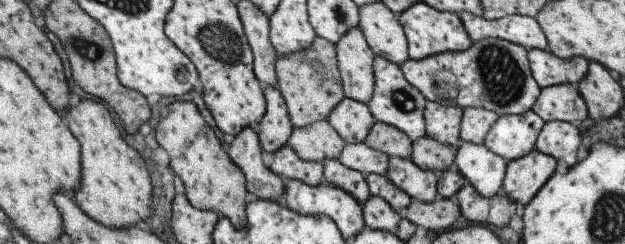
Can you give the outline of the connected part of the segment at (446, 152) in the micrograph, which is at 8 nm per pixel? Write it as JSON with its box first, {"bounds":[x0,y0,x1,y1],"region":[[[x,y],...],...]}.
{"bounds":[411,135,458,174],"region":[[[429,135],[412,141],[411,160],[423,170],[432,170],[437,174],[454,167],[458,147],[439,142]]]}

